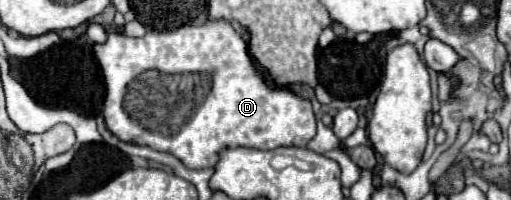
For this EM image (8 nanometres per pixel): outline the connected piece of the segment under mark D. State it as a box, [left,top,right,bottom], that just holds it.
[94,20,316,170]

